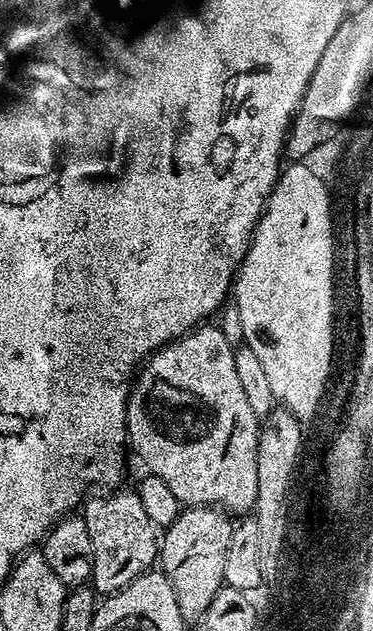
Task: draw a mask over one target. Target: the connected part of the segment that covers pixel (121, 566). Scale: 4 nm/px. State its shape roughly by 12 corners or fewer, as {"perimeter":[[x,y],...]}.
{"perimeter":[[136,491],[90,497],[91,584],[111,595],[150,571],[159,530]]}

